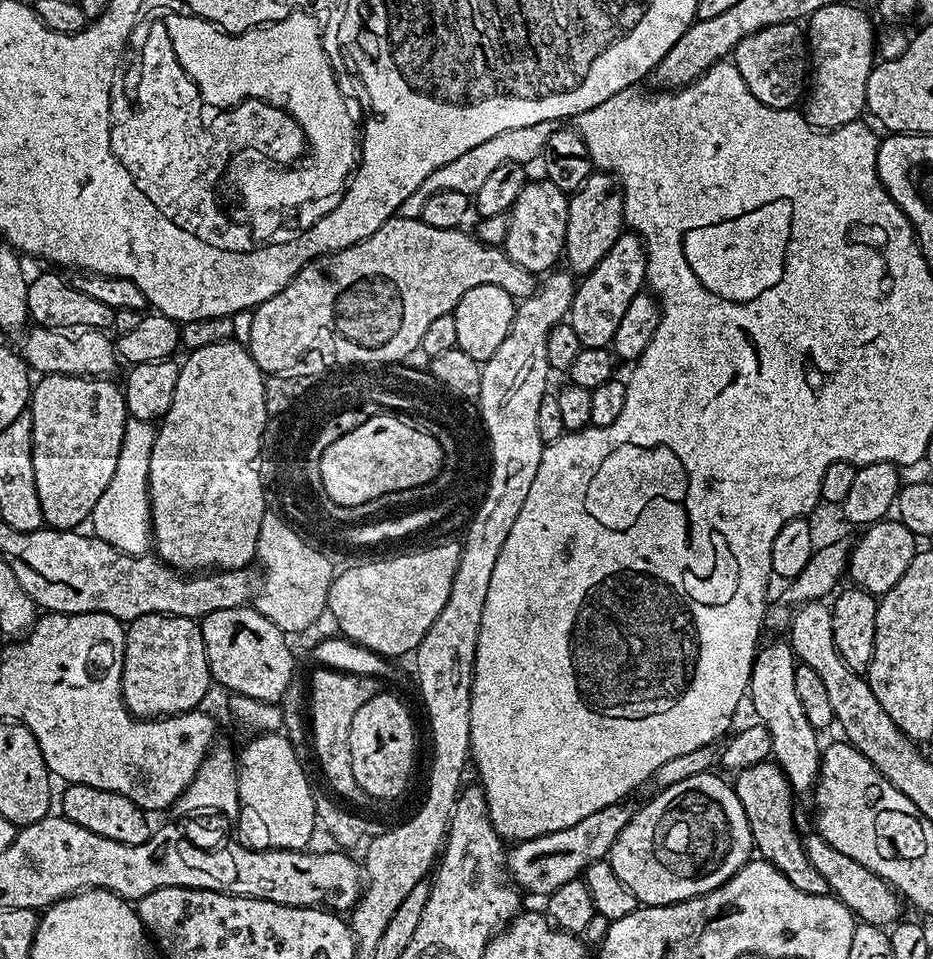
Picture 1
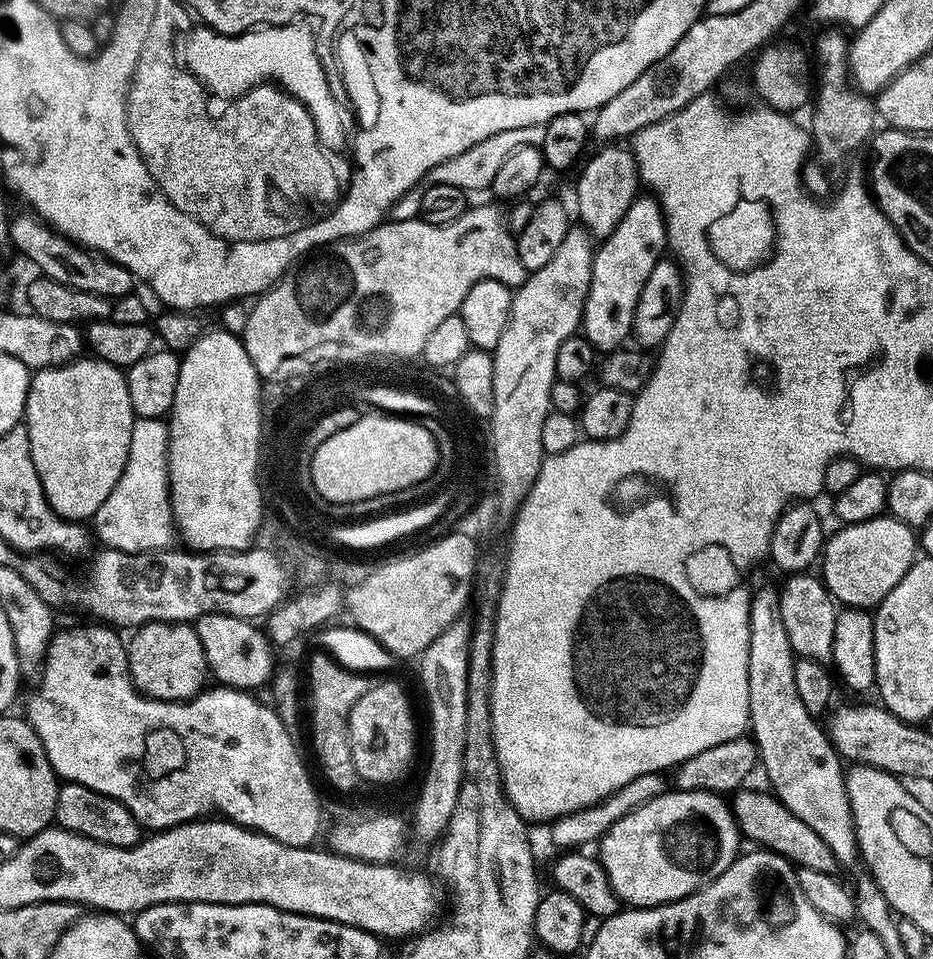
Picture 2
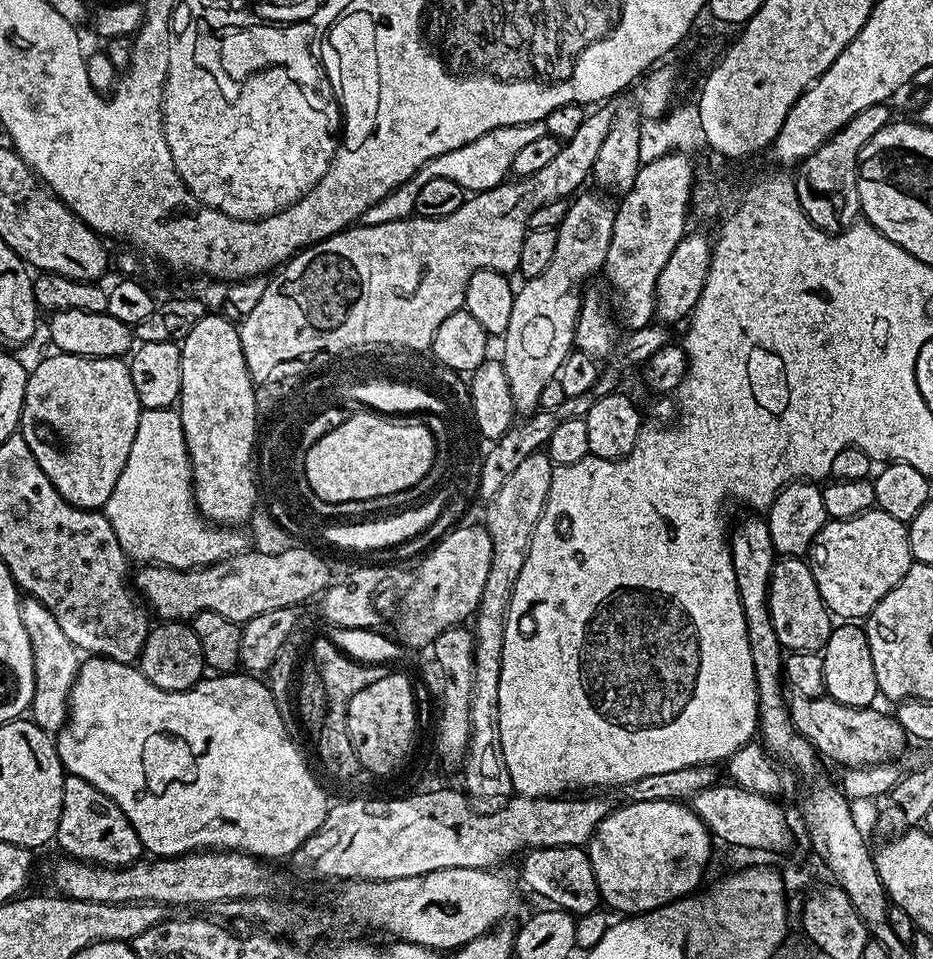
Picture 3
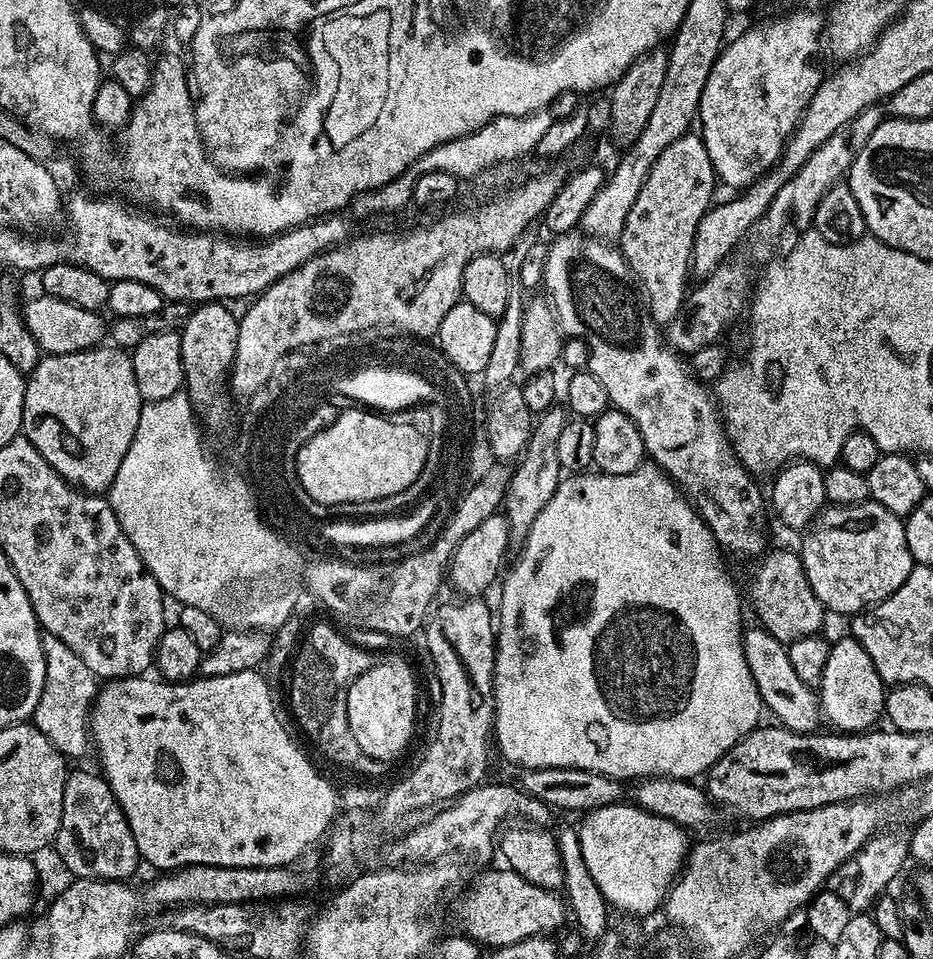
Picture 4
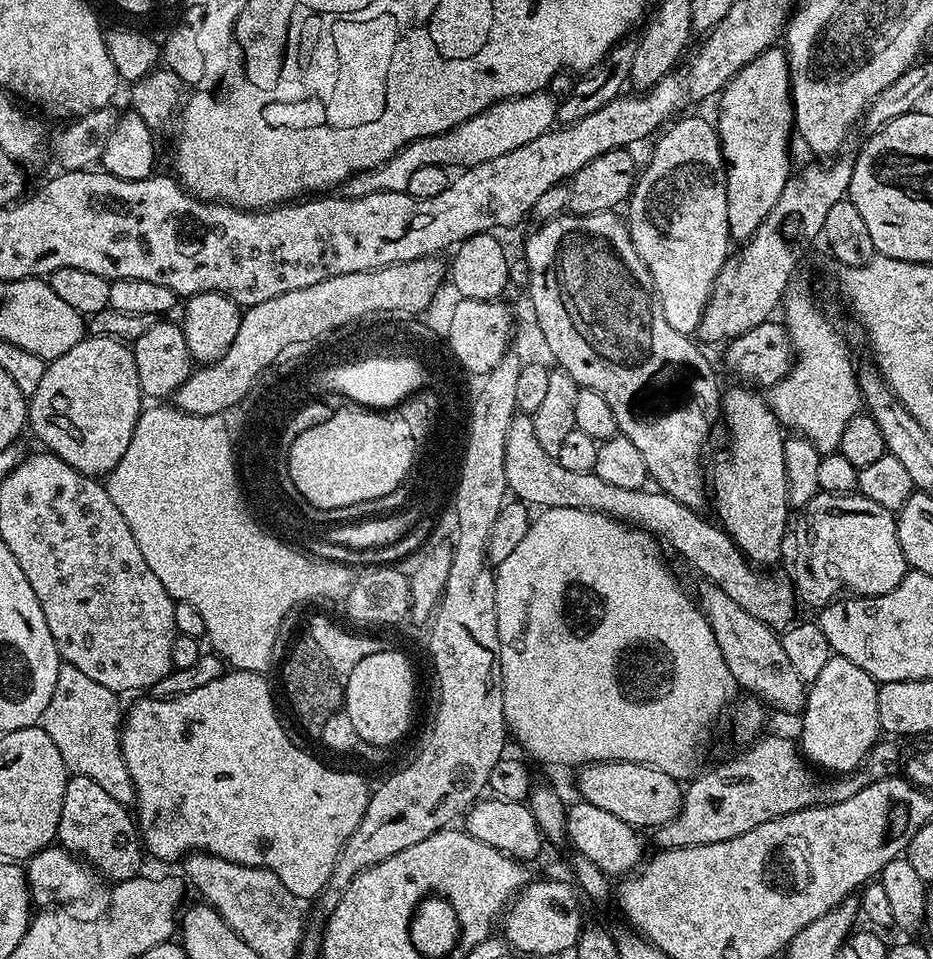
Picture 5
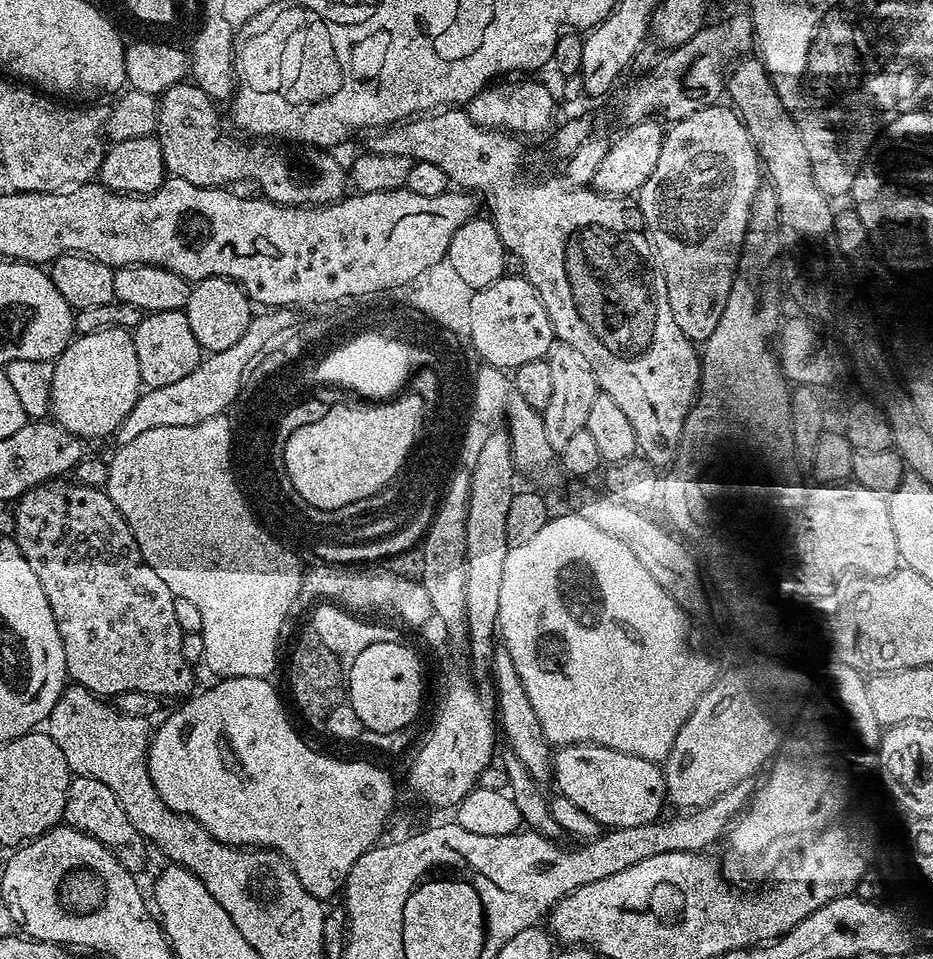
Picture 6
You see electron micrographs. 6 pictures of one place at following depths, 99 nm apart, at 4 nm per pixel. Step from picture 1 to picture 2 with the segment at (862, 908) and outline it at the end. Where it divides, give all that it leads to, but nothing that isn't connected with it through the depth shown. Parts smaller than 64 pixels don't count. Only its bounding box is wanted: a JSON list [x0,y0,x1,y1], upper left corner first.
[730,787,838,874]

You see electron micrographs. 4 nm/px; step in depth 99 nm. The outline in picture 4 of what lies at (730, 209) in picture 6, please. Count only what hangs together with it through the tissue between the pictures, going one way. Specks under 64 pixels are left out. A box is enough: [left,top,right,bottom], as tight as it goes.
[618,134,718,326]

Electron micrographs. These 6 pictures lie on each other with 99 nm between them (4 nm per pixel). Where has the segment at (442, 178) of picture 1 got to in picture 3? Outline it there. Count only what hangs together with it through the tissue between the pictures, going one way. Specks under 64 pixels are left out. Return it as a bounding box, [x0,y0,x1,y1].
[359,123,546,226]

